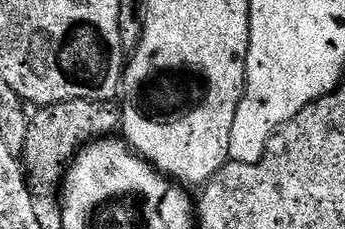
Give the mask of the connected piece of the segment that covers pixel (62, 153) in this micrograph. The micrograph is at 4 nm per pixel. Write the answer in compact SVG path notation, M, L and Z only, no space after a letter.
M71 100L68 104L47 104L34 112L19 160L25 169L29 188L37 198L56 197L61 181L79 149L94 138L112 137L121 126L120 107L108 100Z

